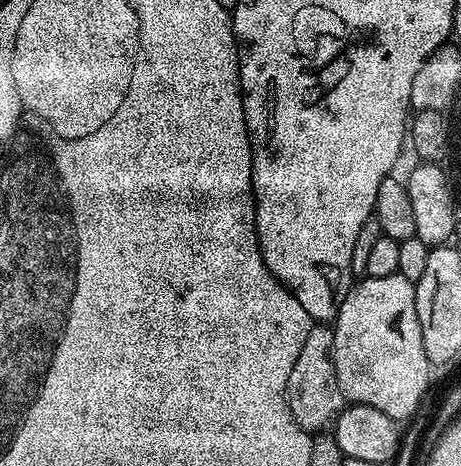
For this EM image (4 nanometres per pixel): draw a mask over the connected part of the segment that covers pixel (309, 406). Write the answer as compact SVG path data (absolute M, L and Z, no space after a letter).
M314 323L311 332L307 334L299 350L299 357L291 368L285 393L292 418L304 430L320 431L341 414L345 401L338 386L338 377L335 376L334 332L328 323Z

